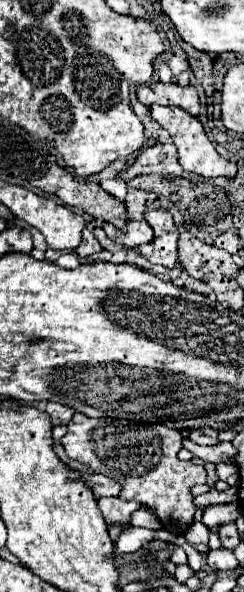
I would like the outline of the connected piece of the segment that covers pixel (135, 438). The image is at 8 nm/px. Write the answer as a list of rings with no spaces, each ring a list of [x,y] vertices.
[[[75,413],[67,425],[67,433],[61,437],[69,459],[75,459],[95,473],[103,473],[121,485],[119,499],[137,501],[151,509],[161,521],[163,529],[171,533],[185,533],[197,511],[193,503],[191,487],[205,483],[205,467],[197,467],[191,461],[179,461],[181,433],[161,423],[119,425],[111,419],[91,419]]]

